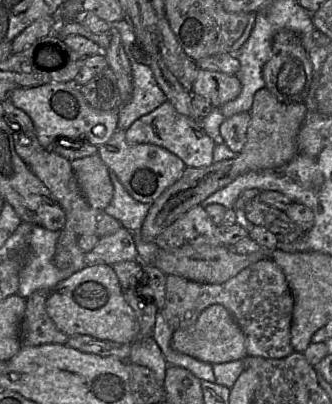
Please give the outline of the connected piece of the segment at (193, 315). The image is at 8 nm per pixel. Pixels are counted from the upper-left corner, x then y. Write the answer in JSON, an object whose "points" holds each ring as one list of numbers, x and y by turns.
{"points":[[266,258,251,264,222,284,202,284,180,276,167,275,165,305,161,311,172,330,190,327,207,307,214,304,225,307,241,328,246,339,247,356,281,359,295,352,290,333,294,298,282,269,272,259]]}

